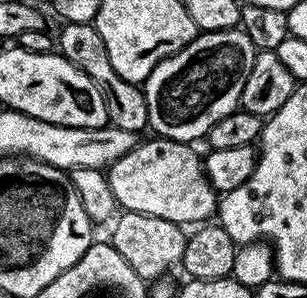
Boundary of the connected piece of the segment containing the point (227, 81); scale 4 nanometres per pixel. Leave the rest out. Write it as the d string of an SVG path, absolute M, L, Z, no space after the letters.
M237 27L235 29L227 29L226 31L210 31L209 33L197 32L196 38L188 45L182 46L173 57L162 59L162 63L158 63L158 67L154 67L154 71L150 71L150 75L142 83L144 90L144 98L146 99L146 111L148 112L148 129L155 136L169 137L171 141L182 141L185 143L196 143L196 140L203 138L209 131L210 127L214 127L214 123L218 123L218 119L226 119L226 115L230 115L233 110L239 106L242 93L242 86L246 83L246 78L250 75L258 50L254 47L254 43L250 43L250 35L246 35L243 29Z

